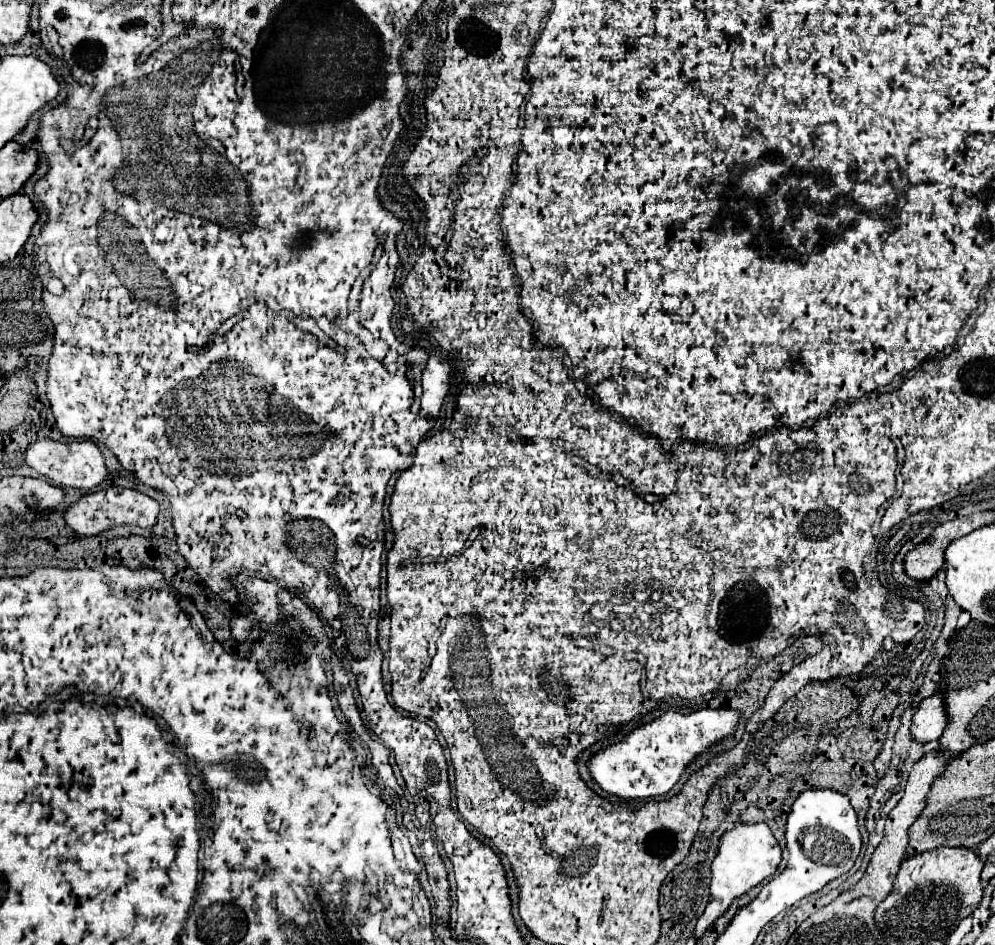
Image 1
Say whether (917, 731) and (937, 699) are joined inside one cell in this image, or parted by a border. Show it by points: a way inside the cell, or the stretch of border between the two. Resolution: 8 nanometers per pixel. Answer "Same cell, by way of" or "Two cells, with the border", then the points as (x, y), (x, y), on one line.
Same cell, by way of (929, 716)

